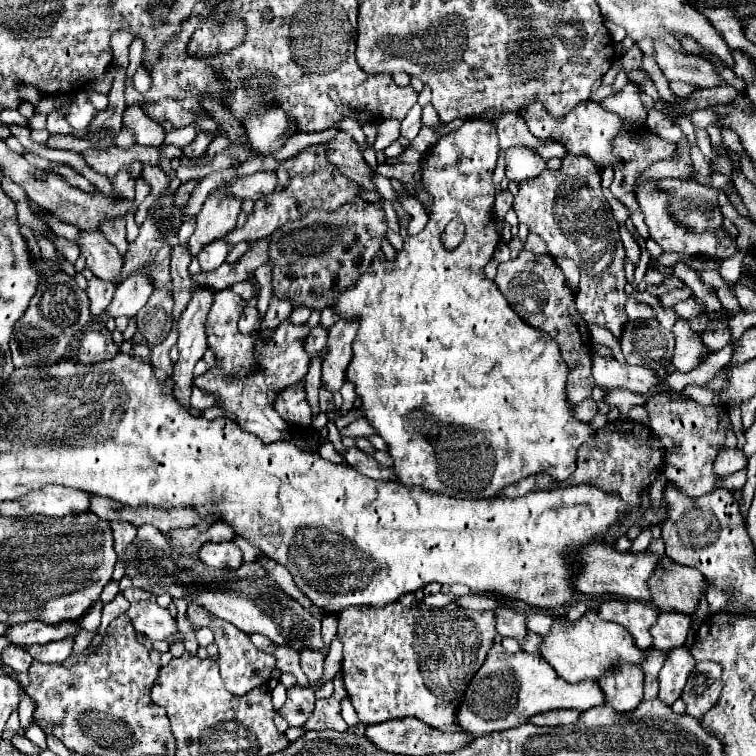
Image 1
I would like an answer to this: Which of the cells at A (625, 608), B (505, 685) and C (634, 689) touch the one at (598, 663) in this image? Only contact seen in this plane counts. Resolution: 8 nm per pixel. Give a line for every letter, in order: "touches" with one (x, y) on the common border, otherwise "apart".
A: touches (622, 626)
B: touches (562, 677)
C: touches (615, 665)

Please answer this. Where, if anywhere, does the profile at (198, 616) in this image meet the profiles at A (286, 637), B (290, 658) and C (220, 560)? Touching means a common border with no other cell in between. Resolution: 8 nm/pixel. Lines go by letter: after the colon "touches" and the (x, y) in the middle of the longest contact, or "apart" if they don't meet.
A: touches (219, 618)
B: touches (275, 660)
C: apart

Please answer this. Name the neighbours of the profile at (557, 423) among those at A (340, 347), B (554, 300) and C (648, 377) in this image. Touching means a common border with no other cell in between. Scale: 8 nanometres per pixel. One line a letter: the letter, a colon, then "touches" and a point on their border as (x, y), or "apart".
A: touches (352, 343)
B: touches (543, 331)
C: apart

